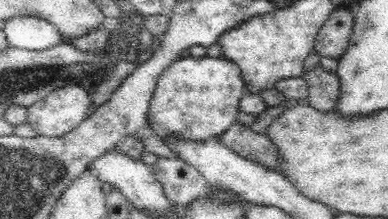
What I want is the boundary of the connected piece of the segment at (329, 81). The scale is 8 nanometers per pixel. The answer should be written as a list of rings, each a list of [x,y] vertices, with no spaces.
[[[319,64],[303,72],[301,77],[305,79],[308,86],[307,104],[319,112],[333,111],[340,91],[336,73],[326,71]]]

